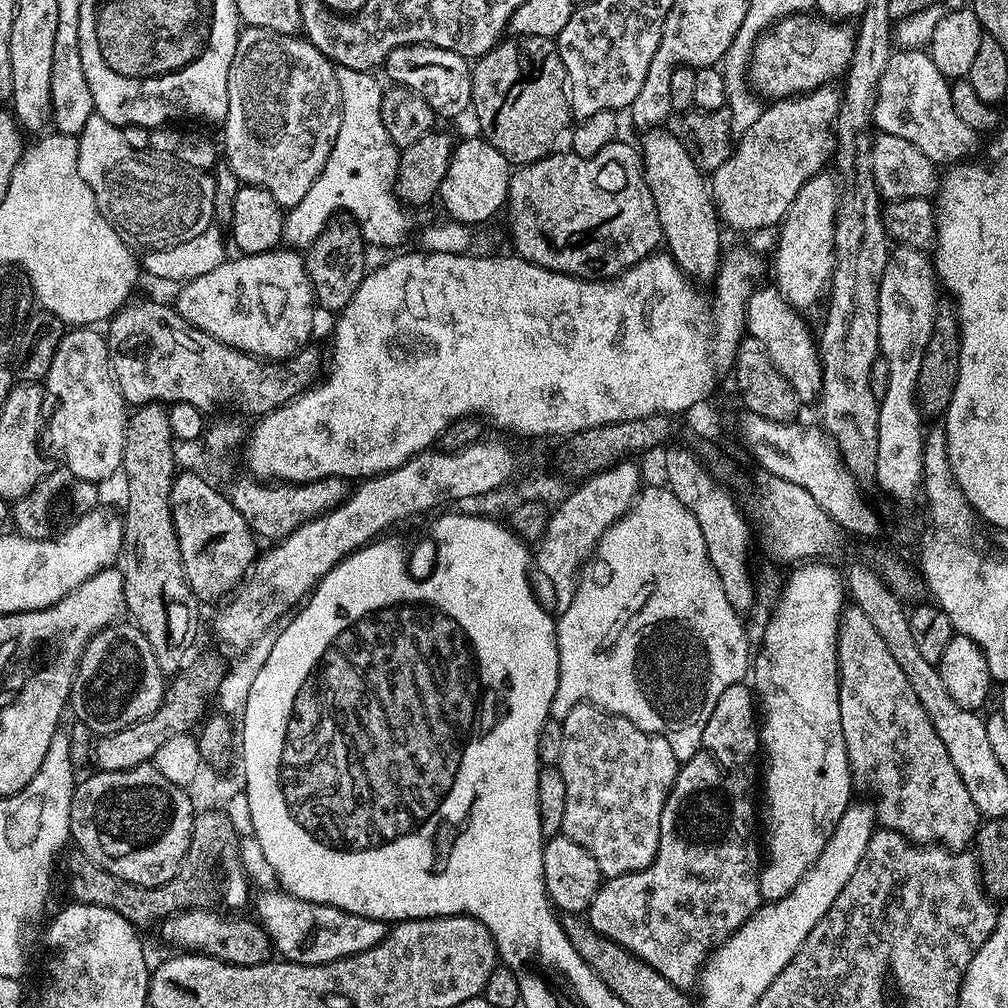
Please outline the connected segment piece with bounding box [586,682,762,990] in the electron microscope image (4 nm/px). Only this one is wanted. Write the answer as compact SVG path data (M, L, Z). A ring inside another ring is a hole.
M741 682L734 686L726 686L726 690L722 690L722 698L718 698L718 703L714 706L714 714L710 714L710 722L706 722L706 730L702 730L700 749L694 754L694 758L685 760L679 765L676 781L666 798L666 806L662 810L658 850L656 851L656 856L650 862L650 866L646 866L637 872L605 879L594 894L594 898L590 902L586 913L588 925L599 936L604 937L605 940L612 940L618 946L622 946L627 952L631 952L637 960L644 960L654 970L658 970L658 974L662 974L662 978L666 978L675 988L681 990L689 990L688 988L695 989L697 987L700 970L703 968L704 963L707 962L709 956L712 955L715 949L729 940L760 909L762 903L760 898L762 852L761 849L760 852L756 849L756 836L752 833L752 827L756 824L755 792L758 792L756 756L758 760L758 753L761 751L762 745L760 743L760 730L758 727L758 704L754 699L753 689L749 685L747 688L746 685L747 683Z

